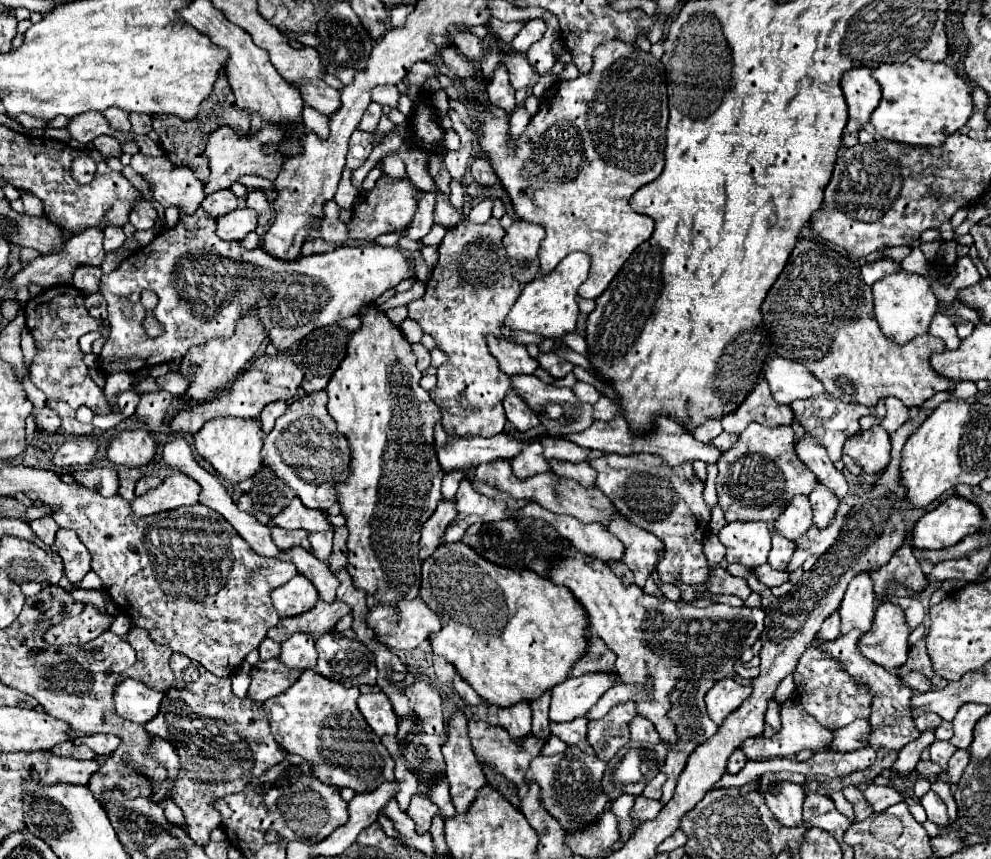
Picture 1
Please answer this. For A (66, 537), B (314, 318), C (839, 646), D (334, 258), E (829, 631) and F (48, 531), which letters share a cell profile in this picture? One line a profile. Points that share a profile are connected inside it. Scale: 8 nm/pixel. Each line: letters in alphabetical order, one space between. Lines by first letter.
A
B D
C
E
F

